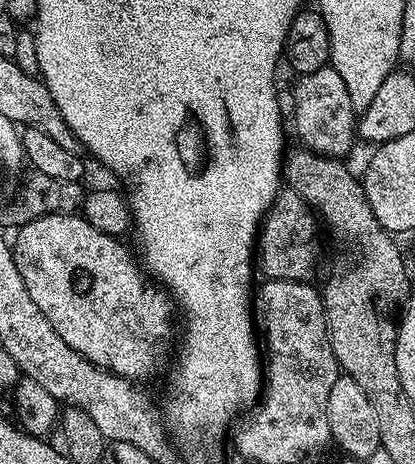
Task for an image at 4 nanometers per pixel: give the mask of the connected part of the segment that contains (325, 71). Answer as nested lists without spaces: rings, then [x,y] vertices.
[[[333,67],[313,70],[299,76],[295,84],[295,132],[304,149],[319,156],[346,157],[351,143],[357,140],[357,113],[349,102],[349,90]]]

